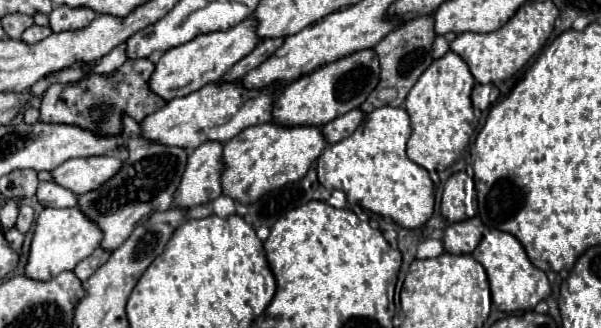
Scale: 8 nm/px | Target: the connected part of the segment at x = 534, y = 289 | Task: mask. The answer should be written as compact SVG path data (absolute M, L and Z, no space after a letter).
M489 230L483 236L483 240L479 242L479 246L475 248L473 258L483 264L485 272L487 272L489 286L491 286L491 302L501 312L517 312L517 310L527 312L527 310L533 310L537 306L537 302L545 300L551 294L551 286L549 286L549 280L547 280L545 272L535 268L529 262L521 242L515 236L507 234L507 232Z

